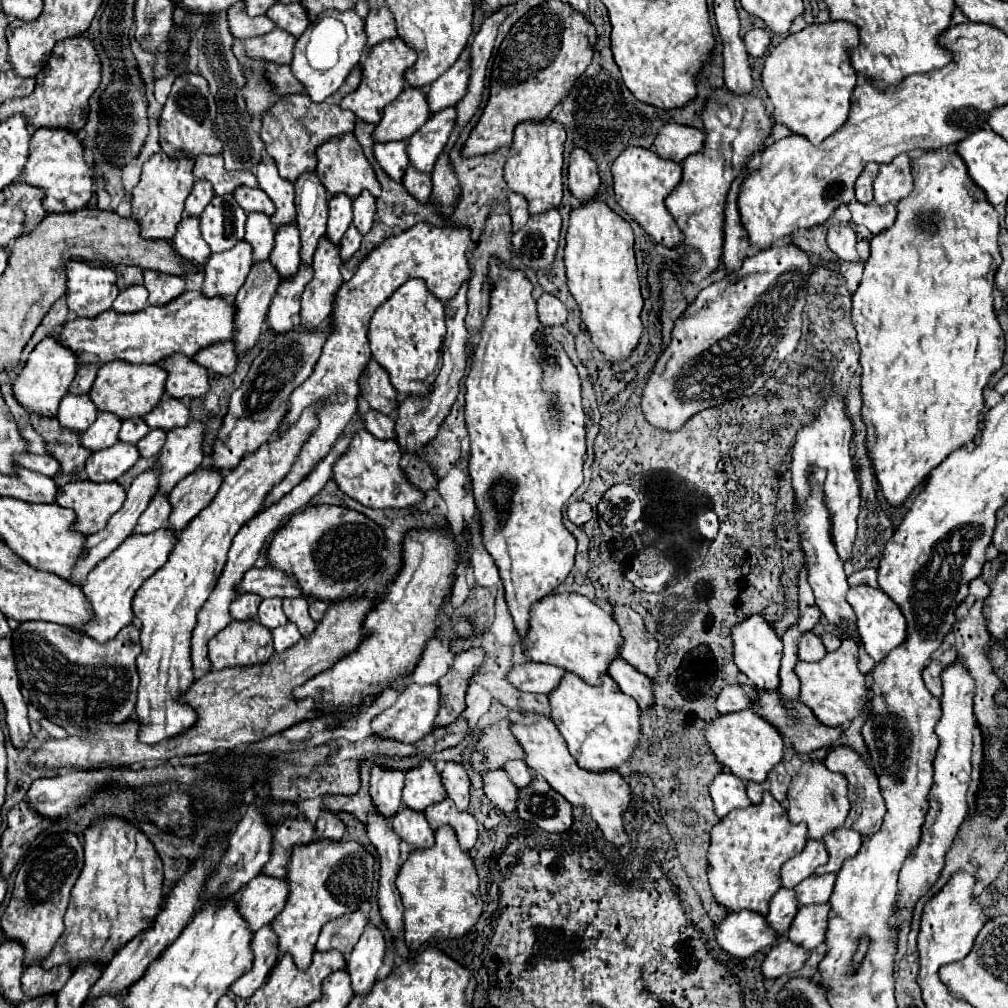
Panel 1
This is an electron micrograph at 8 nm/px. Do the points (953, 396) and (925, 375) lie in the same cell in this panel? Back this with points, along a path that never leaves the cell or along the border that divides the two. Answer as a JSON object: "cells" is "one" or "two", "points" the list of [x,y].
{"cells":"one","points":[[942,379]]}

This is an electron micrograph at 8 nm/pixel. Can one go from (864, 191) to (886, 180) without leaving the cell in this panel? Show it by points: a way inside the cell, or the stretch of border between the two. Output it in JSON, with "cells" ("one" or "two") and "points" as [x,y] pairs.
{"cells":"two","points":[[873,203],[873,183],[876,179],[877,173],[880,171],[881,165]]}

